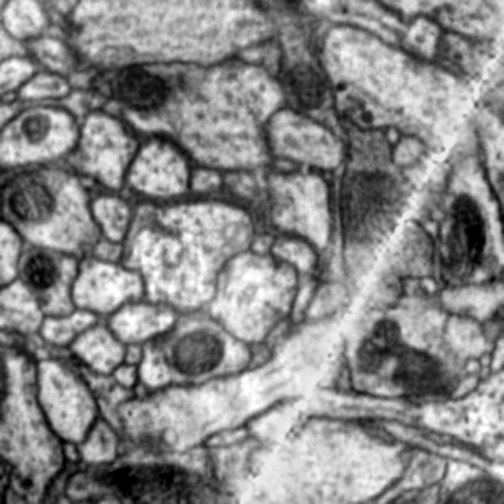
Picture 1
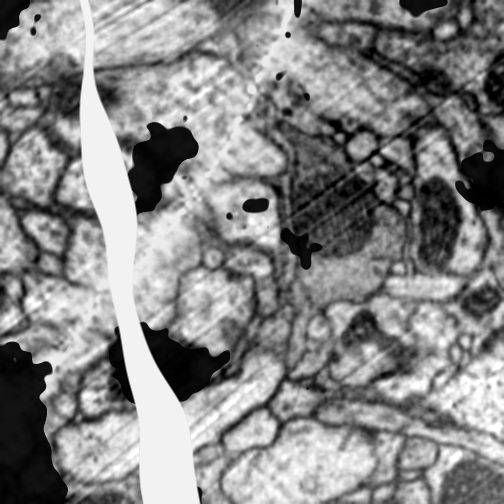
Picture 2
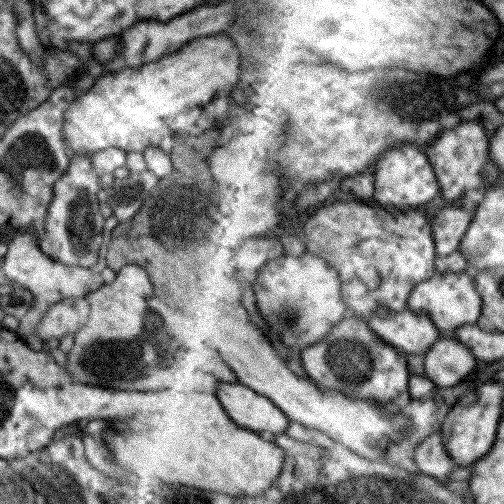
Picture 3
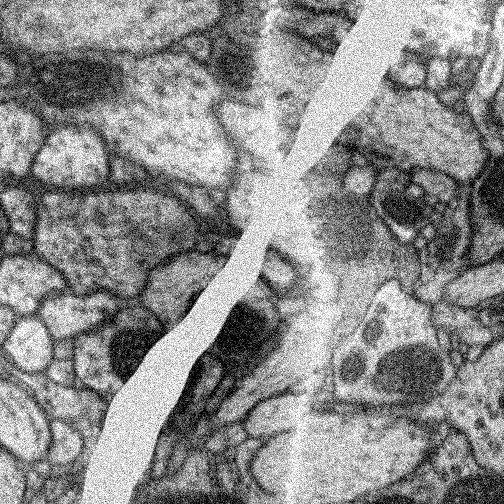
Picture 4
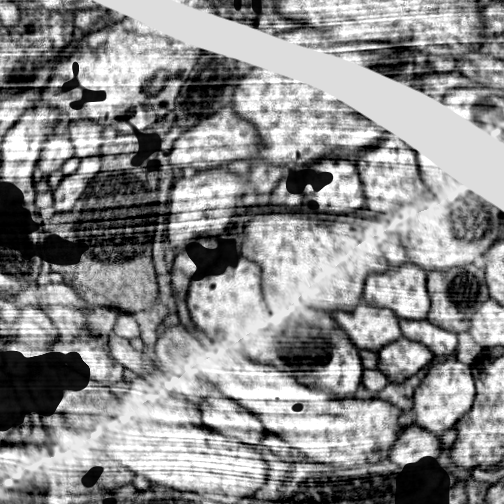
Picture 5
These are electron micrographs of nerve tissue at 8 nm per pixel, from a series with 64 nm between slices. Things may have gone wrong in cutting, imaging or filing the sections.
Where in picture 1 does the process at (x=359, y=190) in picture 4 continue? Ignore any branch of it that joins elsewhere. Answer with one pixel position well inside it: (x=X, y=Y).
(x=404, y=153)

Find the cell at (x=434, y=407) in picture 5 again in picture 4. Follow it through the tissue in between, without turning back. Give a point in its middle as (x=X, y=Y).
(x=20, y=424)

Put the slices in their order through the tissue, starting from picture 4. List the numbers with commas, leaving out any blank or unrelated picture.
4, 3, 1, 2, 5

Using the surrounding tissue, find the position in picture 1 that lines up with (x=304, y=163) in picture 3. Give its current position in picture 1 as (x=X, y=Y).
(x=258, y=162)

